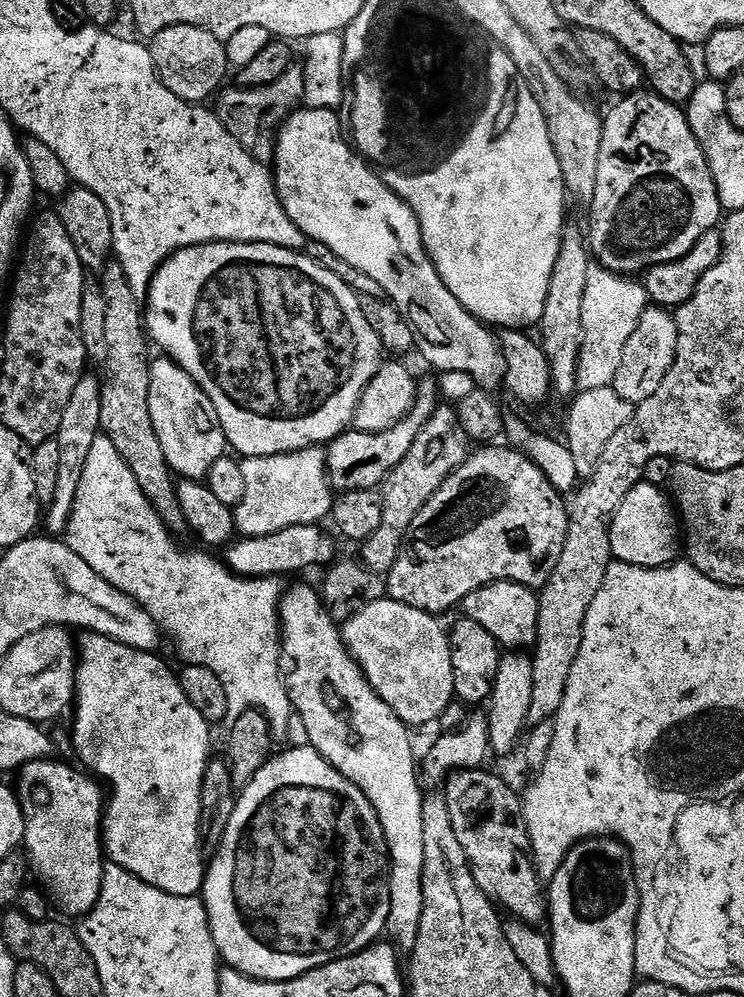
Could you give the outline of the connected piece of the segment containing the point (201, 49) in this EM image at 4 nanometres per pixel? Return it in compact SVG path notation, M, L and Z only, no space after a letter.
M189 24L167 28L162 34L151 37L150 47L156 72L166 90L178 94L187 104L203 105L208 102L204 100L211 101L225 87L224 79L230 73L228 50L225 41L219 40L210 30Z

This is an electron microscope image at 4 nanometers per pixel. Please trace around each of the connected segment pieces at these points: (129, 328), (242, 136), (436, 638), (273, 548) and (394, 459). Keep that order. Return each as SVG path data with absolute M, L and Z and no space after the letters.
M118 262L111 263L104 269L100 285L106 300L106 339L109 348L104 361L105 367L108 367L108 382L106 380L101 385L100 431L110 438L110 442L114 442L114 450L122 454L134 478L138 478L138 486L142 486L142 492L146 494L150 506L154 506L158 518L162 518L169 532L187 533L189 526L182 510L178 480L171 466L167 464L165 451L162 450L150 416L152 356L143 305L130 289L129 280Z
M293 66L288 69L278 82L261 88L245 88L243 86L225 87L219 93L214 104L214 111L219 116L222 126L230 130L230 134L248 151L252 159L265 166L276 159L276 143L280 138L280 130L288 123L293 112L305 103L304 69Z
M385 598L362 610L342 628L344 643L372 688L409 726L434 723L456 696L450 636L436 620L433 613Z
M315 524L292 526L269 536L240 538L227 549L226 563L233 573L245 578L284 578L287 572L304 572L319 564L328 566L337 559L338 553L332 540Z
M421 379L416 389L416 404L411 414L402 422L398 422L398 426L385 432L349 430L339 439L332 441L327 449L326 459L333 489L340 494L379 489L396 467L410 454L410 446L414 446L418 434L424 431L424 425L437 412L436 398L438 400L437 381Z

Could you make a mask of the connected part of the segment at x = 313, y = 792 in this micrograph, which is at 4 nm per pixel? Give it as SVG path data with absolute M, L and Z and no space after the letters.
M303 747L292 748L281 756L273 755L253 780L242 788L224 840L215 853L216 861L213 864L211 861L206 868L202 899L208 907L208 925L216 943L217 953L227 967L235 968L244 976L256 980L296 980L316 968L360 953L369 945L377 943L379 936L376 935L379 932L383 933L386 928L390 857L388 840L384 837L384 828L380 825L378 814L366 798L366 794L362 794L362 790L354 786L354 782L350 782L341 772L334 770L334 766L330 766L330 762L326 762L326 758L322 758L322 754L315 748Z

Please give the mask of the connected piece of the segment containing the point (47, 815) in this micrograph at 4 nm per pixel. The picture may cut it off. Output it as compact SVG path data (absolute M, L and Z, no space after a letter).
M36 760L21 769L18 795L23 806L23 845L33 873L44 882L59 909L61 906L64 913L83 918L96 909L101 898L106 858L100 826L104 823L106 796L93 777L54 761Z

